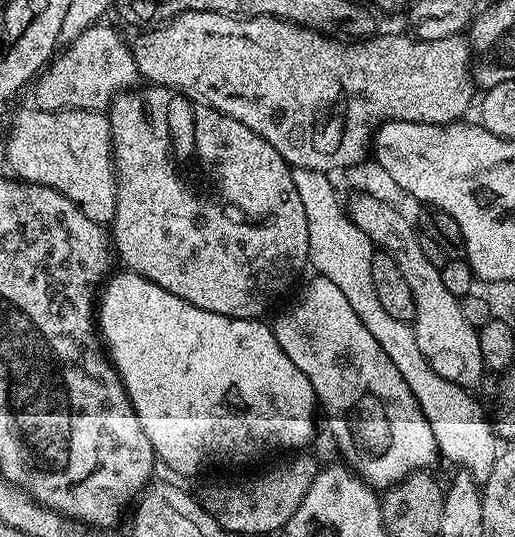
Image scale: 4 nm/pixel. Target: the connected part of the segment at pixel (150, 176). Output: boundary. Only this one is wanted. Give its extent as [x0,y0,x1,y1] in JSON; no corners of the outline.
[106,88,310,320]

